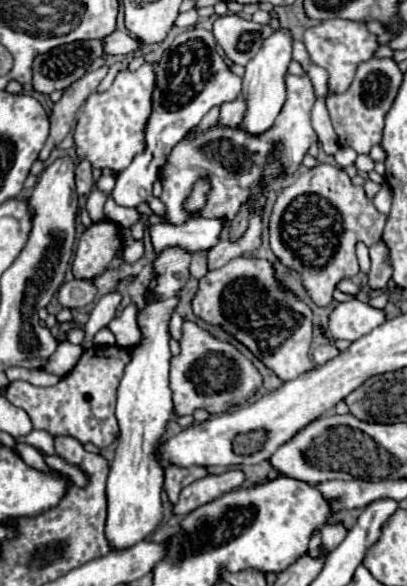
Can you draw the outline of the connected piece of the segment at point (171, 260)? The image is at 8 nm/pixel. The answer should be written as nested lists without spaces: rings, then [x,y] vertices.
[[[178,247],[166,249],[162,255],[154,259],[154,275],[158,279],[156,291],[160,293],[160,301],[154,301],[150,297],[148,305],[140,311],[138,323],[142,329],[142,339],[138,345],[132,347],[132,361],[126,365],[124,377],[118,387],[116,419],[120,423],[120,437],[106,483],[106,539],[110,543],[110,549],[126,549],[146,539],[148,535],[152,535],[152,531],[164,517],[164,467],[156,457],[156,447],[166,429],[166,423],[172,419],[172,391],[168,387],[168,369],[172,353],[168,347],[168,321],[170,313],[178,303],[176,291],[182,289],[190,279],[188,265],[190,253]]]

